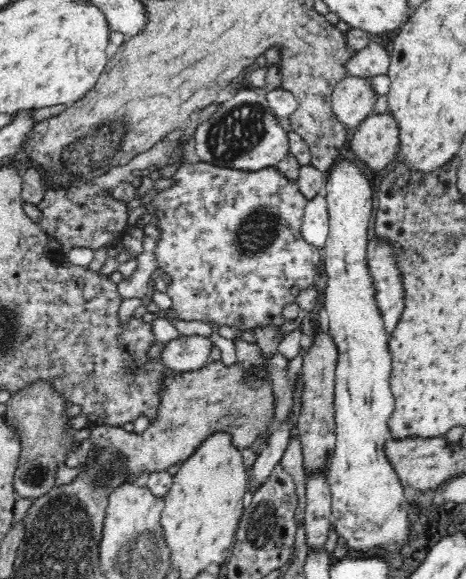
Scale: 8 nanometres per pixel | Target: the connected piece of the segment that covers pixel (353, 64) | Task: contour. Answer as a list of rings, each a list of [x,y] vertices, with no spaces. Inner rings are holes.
[[[370,41],[364,48],[353,52],[344,64],[344,76],[371,78],[386,73],[390,64],[390,53],[380,44]]]

